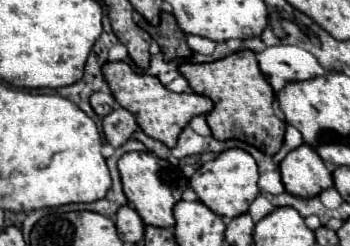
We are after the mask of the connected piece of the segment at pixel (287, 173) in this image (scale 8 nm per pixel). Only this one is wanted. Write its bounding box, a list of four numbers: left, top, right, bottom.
[278,145,334,197]

